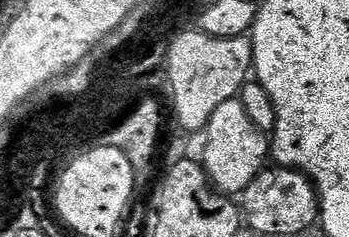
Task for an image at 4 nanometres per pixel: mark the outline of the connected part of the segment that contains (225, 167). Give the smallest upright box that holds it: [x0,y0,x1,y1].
[199,99,271,194]

